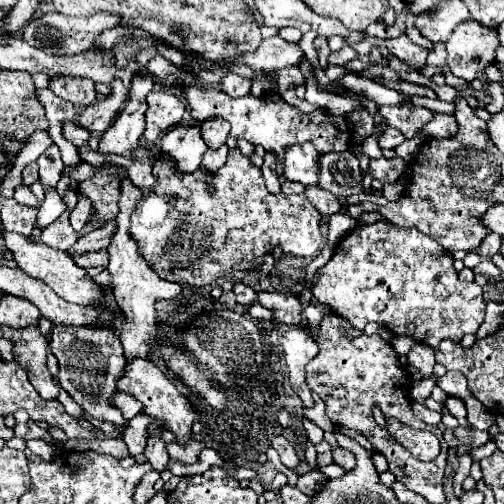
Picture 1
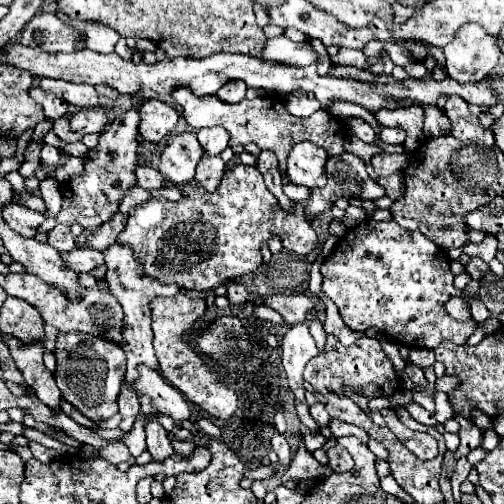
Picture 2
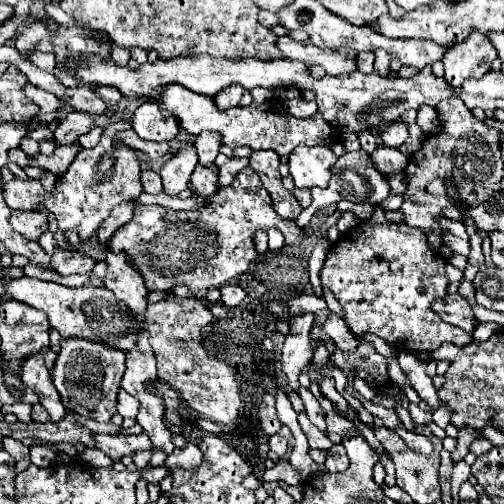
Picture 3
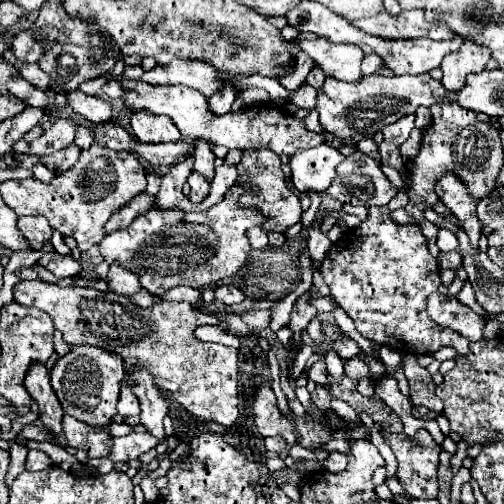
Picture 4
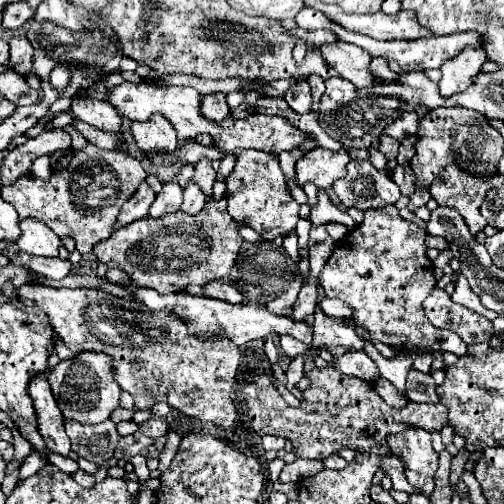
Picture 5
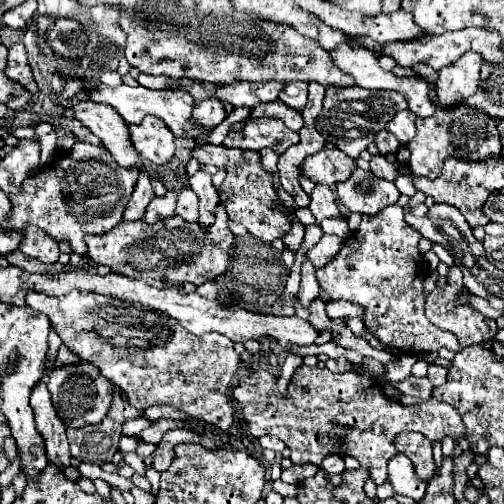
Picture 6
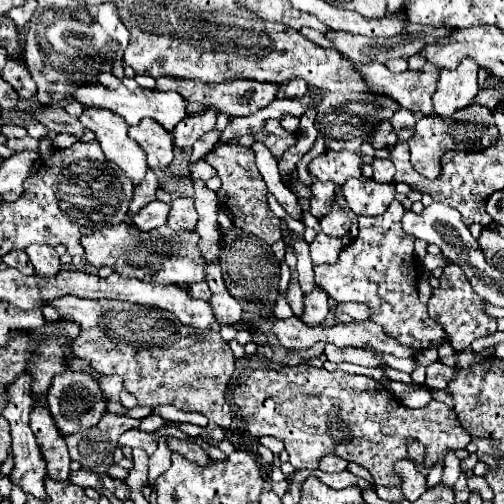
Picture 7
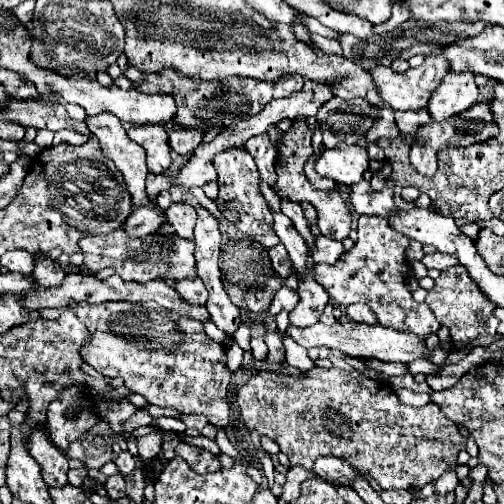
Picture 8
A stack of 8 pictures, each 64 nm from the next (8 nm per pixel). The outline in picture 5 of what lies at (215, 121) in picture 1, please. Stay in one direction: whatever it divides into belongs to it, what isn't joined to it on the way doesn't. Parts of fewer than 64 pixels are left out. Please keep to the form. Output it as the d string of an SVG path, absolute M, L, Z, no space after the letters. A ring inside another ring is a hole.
M200 158L200 162L194 164L194 180L204 190L206 200L210 200L208 196L212 192L212 184L214 184L216 176L218 176L218 172L212 168L212 162L208 158Z

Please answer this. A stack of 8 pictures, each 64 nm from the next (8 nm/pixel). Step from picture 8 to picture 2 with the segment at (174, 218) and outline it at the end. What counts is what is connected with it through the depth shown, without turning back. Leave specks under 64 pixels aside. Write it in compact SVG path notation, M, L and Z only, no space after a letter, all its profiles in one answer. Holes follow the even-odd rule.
M204 156L196 168L196 180L208 190L214 192L222 180L224 174L224 166L226 162L222 160L222 156Z

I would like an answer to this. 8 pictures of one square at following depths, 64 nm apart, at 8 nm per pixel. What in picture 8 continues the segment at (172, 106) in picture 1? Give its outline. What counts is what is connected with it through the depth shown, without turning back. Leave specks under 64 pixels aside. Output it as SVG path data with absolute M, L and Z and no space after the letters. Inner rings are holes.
M142 124L132 126L128 136L138 142L148 154L148 170L154 174L162 174L170 166L170 146L168 146L168 132L158 124Z

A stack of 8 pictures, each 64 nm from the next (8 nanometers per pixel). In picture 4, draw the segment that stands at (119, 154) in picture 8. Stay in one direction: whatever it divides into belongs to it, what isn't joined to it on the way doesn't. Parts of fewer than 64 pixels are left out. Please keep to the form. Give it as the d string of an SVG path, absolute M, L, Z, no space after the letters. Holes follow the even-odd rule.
M72 90L72 92L66 92L66 98L68 98L68 104L74 106L72 110L76 114L88 118L94 124L102 124L112 118L110 104L100 100L98 96L88 96L82 90Z

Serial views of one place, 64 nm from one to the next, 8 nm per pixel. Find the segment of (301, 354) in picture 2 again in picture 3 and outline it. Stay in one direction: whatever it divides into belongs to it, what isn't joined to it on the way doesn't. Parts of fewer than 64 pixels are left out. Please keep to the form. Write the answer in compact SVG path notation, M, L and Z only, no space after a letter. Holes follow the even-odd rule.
M302 314L290 320L290 332L284 338L282 346L282 370L288 376L290 388L294 392L300 390L298 376L304 366L312 362L314 348L312 348L312 338L310 338L310 328L312 328L314 314Z

